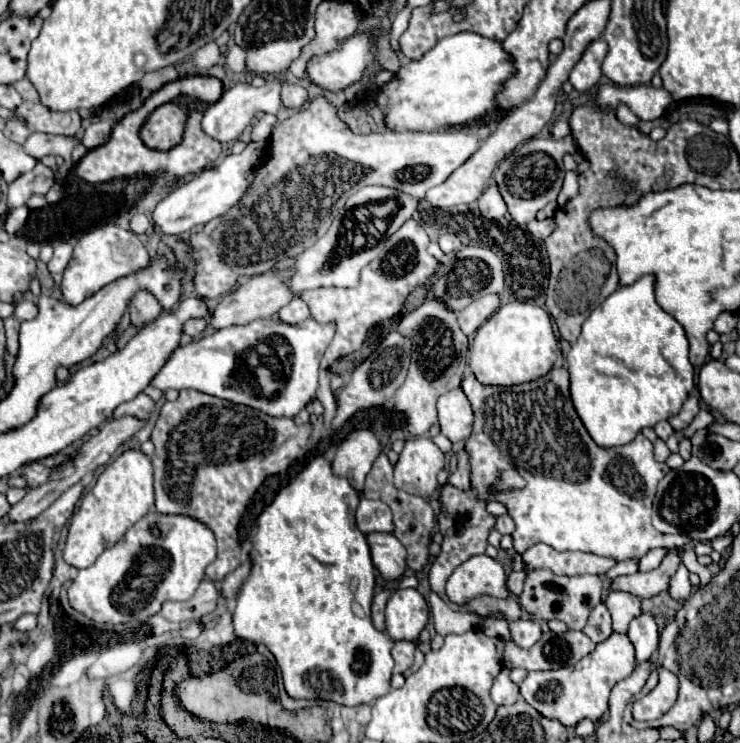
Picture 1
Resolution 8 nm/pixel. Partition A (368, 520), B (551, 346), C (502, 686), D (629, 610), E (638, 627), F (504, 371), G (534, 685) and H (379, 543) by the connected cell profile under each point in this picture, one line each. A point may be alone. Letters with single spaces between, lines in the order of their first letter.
A
B F
C
D
E
G
H

